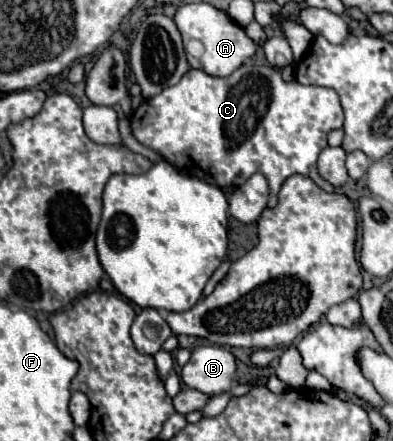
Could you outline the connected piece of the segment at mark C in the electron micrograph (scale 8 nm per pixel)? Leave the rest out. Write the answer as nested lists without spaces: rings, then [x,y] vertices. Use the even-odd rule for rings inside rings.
[[[245,62],[231,76],[215,78],[203,70],[189,70],[179,84],[165,88],[161,94],[143,100],[131,118],[133,136],[143,144],[159,152],[167,162],[179,170],[197,176],[219,188],[241,186],[257,170],[267,178],[271,196],[269,208],[277,206],[277,192],[281,184],[291,174],[303,174],[311,178],[325,192],[335,192],[335,188],[317,174],[317,156],[327,146],[327,134],[333,128],[343,126],[343,108],[339,104],[337,92],[321,86],[303,86],[285,82],[281,72],[273,66]]]

